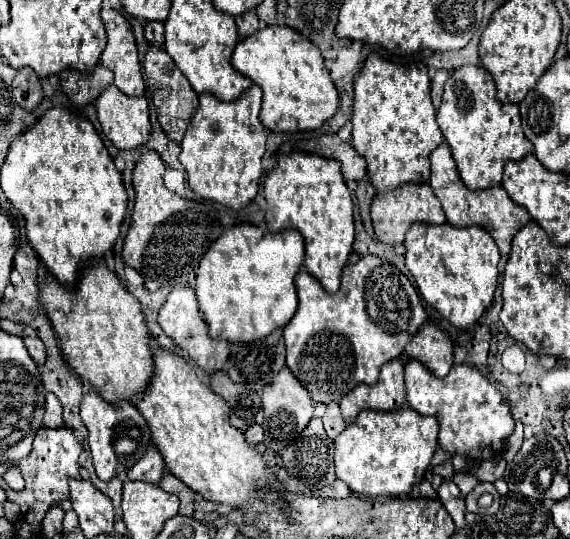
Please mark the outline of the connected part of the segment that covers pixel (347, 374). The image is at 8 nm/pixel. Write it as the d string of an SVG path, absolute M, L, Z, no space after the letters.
M370 254L344 268L336 294L328 294L306 270L294 282L298 310L284 326L286 366L314 402L340 402L358 384L376 384L380 366L398 358L428 318L410 280L396 266Z

